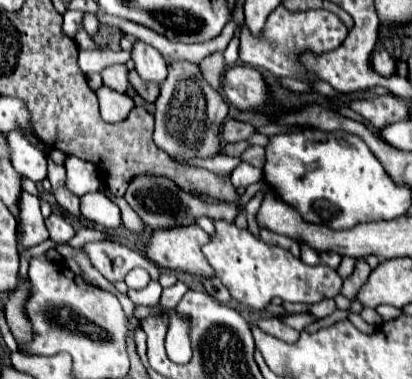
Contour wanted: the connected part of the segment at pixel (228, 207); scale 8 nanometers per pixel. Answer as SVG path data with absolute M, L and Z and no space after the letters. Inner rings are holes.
M142 175L142 177L134 179L134 183L130 183L124 199L140 215L140 219L152 229L176 227L176 225L194 225L194 219L200 215L206 215L210 219L230 219L230 221L234 221L234 217L238 215L238 209L234 203L200 201L198 197L192 197L190 193L176 187L174 181L170 181L166 177L152 177L152 175Z

